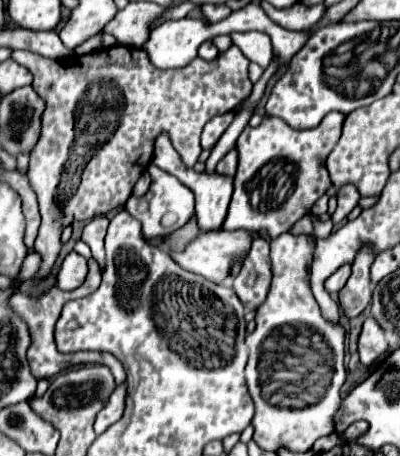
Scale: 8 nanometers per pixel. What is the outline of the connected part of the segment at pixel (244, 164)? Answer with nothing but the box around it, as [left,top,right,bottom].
[225,112,345,238]

